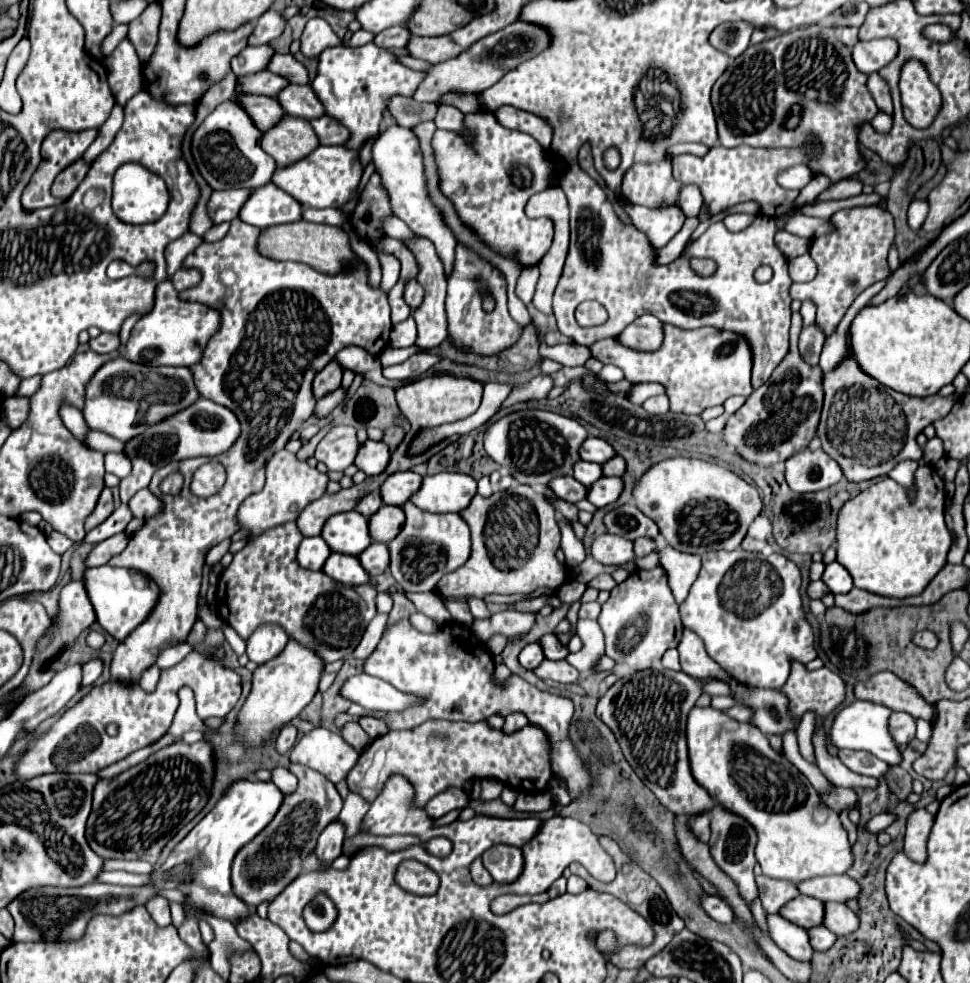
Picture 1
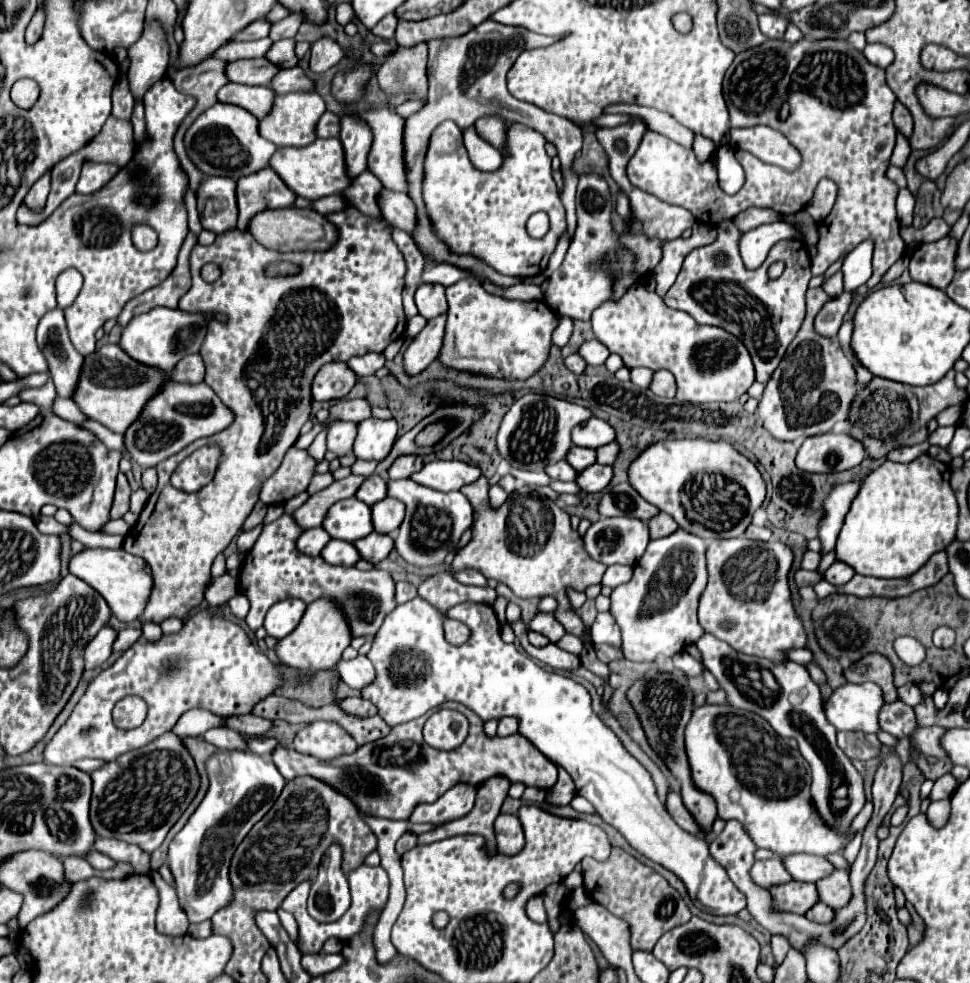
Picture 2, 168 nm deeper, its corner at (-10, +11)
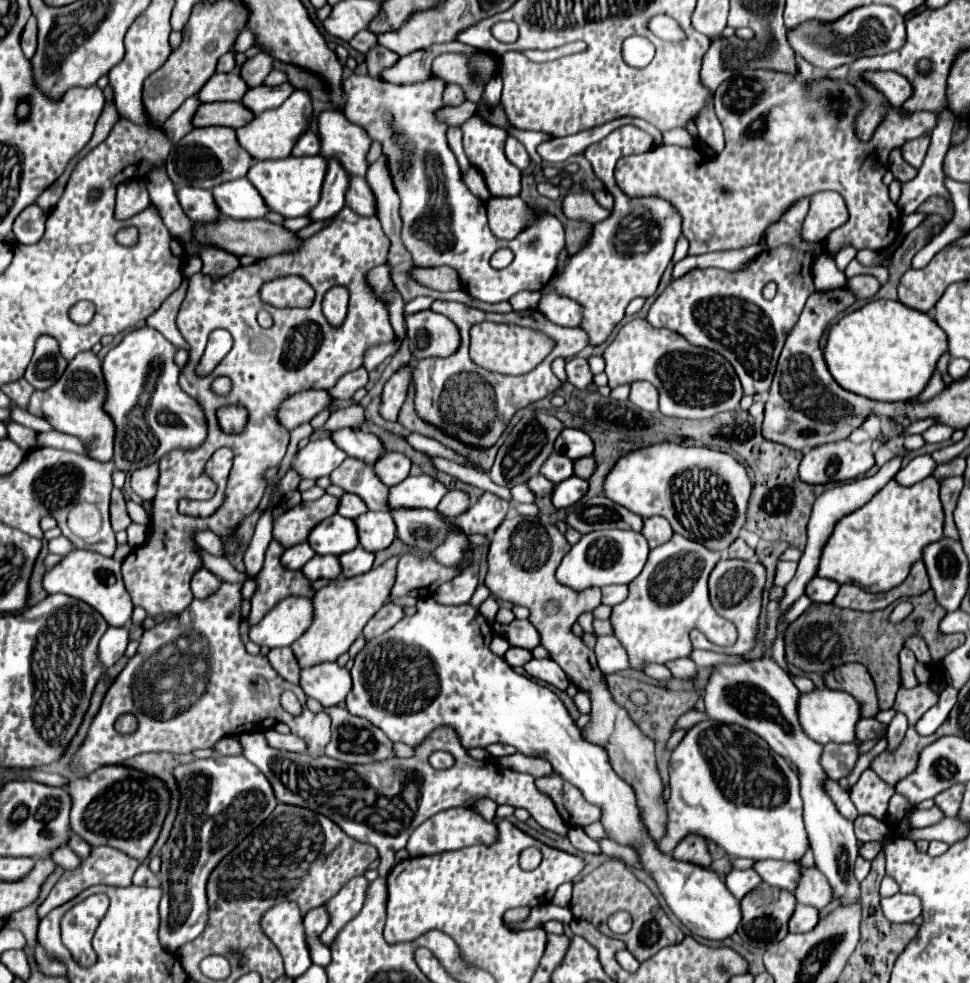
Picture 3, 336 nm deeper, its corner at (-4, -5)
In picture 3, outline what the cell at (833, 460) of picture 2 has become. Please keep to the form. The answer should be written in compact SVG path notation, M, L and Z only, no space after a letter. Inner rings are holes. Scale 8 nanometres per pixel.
M840 440L822 444L804 454L800 462L800 480L806 484L826 484L852 480L874 466L872 442L854 444Z

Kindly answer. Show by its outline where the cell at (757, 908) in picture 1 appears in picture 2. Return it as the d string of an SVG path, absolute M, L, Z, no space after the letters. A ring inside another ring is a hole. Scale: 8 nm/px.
M772 936L772 956L774 956L774 966L780 966L782 960L786 958L790 950L790 944L786 944L784 936Z

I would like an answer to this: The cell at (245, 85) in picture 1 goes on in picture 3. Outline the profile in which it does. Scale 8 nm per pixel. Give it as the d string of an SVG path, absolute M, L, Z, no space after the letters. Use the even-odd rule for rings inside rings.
M232 70L228 74L216 72L208 84L198 92L202 102L224 102L224 100L234 100L242 102L244 94L248 92L248 84L240 76L238 70Z

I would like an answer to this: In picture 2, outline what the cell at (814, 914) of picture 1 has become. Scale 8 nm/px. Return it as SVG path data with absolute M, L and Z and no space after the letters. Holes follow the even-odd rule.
M790 880L786 884L770 888L774 908L780 912L794 912L794 914L804 914L808 908L812 908L818 902L816 886L808 882L796 882Z

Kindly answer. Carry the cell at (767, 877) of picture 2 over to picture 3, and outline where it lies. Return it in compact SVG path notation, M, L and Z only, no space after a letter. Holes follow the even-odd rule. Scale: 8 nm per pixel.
M732 870L728 876L726 876L726 886L728 890L738 898L742 900L748 892L752 892L756 886L760 886L760 876L756 870Z

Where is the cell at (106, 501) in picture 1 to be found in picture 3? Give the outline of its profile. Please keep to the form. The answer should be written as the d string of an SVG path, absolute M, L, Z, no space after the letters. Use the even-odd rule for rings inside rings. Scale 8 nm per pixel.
M114 488L112 490L112 502L110 502L110 518L112 518L112 530L114 532L120 532L120 530L126 530L130 526L130 516L128 516L128 510L126 510L126 500L122 496L122 490L120 488Z

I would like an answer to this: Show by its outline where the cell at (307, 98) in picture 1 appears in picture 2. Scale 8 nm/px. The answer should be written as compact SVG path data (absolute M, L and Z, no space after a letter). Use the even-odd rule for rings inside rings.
M300 66L280 70L274 80L270 82L270 88L274 94L286 94L286 92L296 92L296 90L312 90L314 82L304 74Z

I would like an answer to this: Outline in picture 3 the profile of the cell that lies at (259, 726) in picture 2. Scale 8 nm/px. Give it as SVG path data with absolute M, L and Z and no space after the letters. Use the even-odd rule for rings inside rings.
M274 728L264 730L262 734L264 734L264 738L266 738L268 746L278 748L278 750L288 750L288 752L304 752L304 748L306 748L306 744L304 744L300 738L296 738L296 736L292 736L292 734L280 734L280 732L276 732Z

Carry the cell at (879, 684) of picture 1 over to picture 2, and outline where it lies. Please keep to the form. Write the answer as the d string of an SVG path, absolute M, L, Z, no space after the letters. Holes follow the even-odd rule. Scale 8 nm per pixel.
M870 654L870 656L864 656L862 660L854 662L850 668L844 670L844 678L848 682L856 682L856 684L874 682L882 688L884 702L898 700L898 692L892 682L892 664L882 654Z

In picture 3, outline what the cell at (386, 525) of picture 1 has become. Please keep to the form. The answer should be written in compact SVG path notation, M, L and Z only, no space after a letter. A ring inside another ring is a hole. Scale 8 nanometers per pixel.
M366 512L354 520L360 536L360 544L368 552L384 550L396 538L396 524L388 512Z

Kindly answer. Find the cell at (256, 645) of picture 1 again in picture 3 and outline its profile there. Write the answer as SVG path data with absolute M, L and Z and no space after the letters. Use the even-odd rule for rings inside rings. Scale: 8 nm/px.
M284 598L250 630L250 640L258 646L280 648L298 640L312 622L312 602L308 598Z

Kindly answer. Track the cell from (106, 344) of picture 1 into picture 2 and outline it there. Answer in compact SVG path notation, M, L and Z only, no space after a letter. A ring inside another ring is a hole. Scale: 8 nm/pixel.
M188 234L184 244L182 244L182 250L178 254L178 266L172 270L172 274L160 284L160 286L154 286L150 290L146 290L144 294L136 296L134 300L130 300L122 314L118 316L118 324L120 326L126 326L130 322L130 318L142 314L142 312L150 312L152 308L158 308L158 306L168 306L168 308L176 308L178 306L178 300L190 290L190 264L188 264L188 256L192 252L192 246L194 242L198 242L198 236L196 234Z

